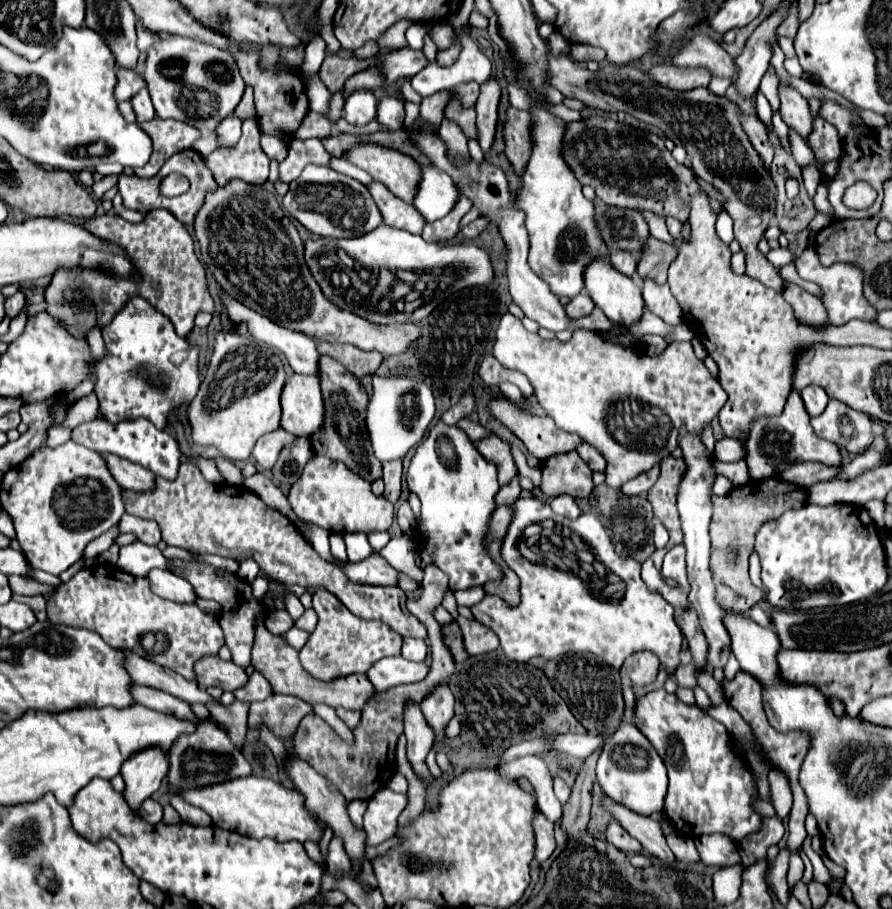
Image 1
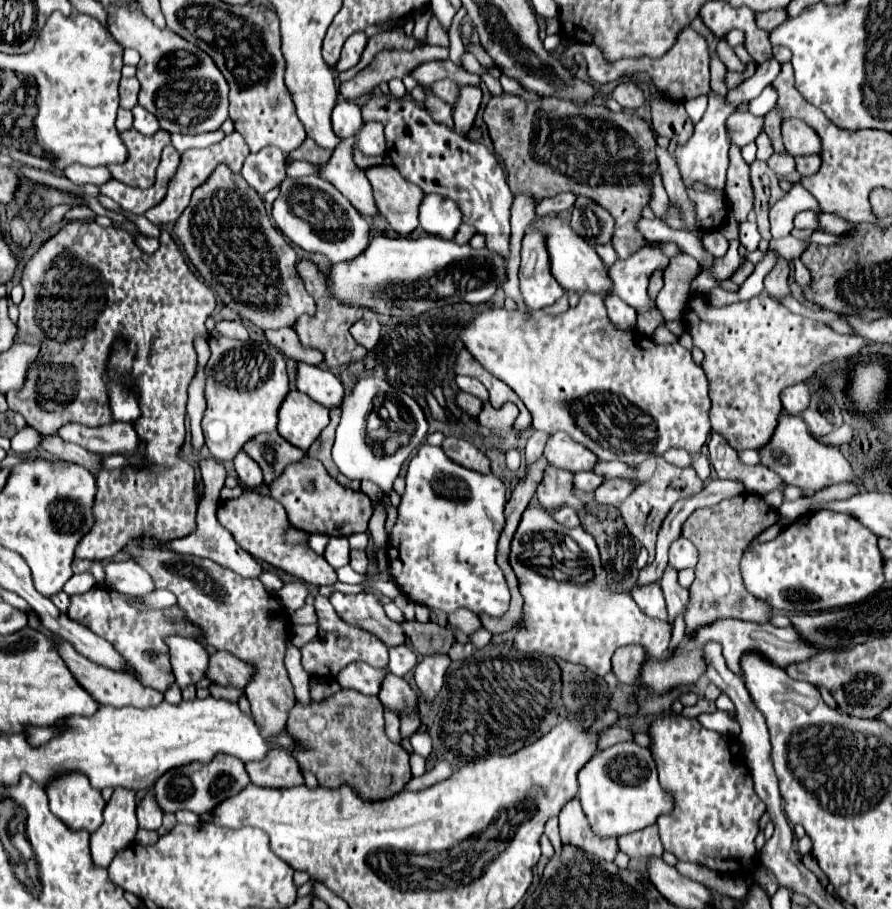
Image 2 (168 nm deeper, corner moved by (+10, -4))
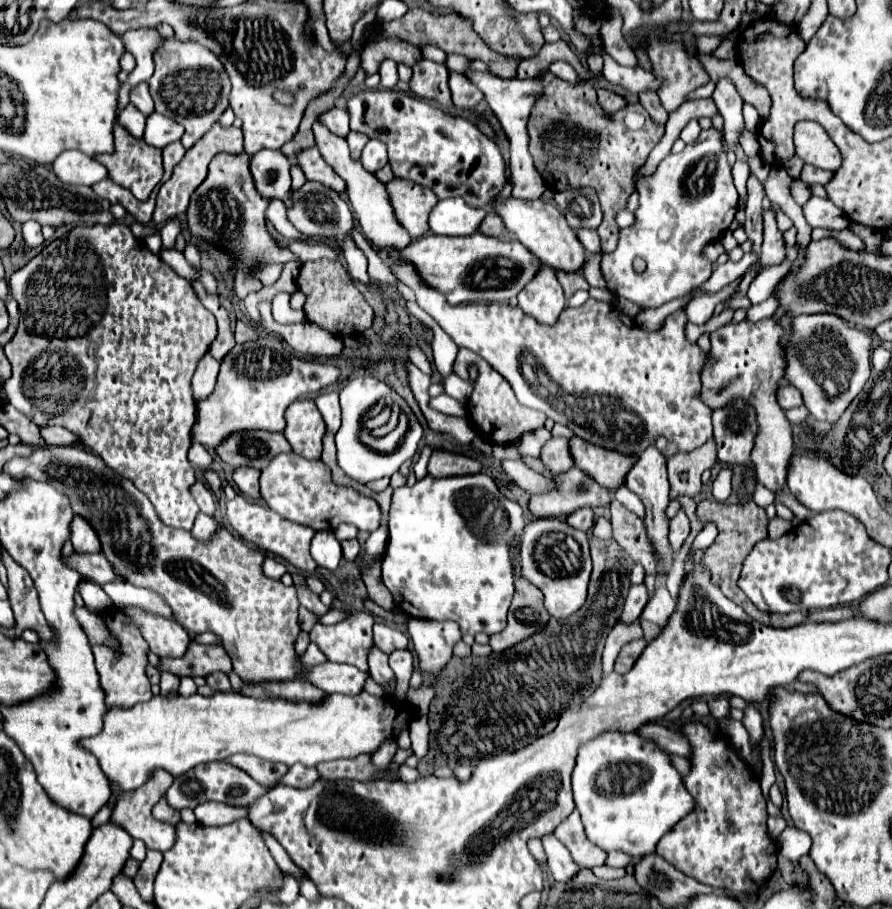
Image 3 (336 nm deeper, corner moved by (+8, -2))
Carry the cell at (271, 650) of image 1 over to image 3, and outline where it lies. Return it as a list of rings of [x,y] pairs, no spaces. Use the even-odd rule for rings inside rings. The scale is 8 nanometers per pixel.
[[[192,640],[192,646],[188,648],[188,654],[184,658],[164,658],[162,660],[162,668],[168,672],[174,672],[176,676],[184,678],[184,676],[210,676],[214,672],[224,672],[230,674],[232,672],[232,662],[226,654],[226,650],[218,644],[212,646],[200,646]]]

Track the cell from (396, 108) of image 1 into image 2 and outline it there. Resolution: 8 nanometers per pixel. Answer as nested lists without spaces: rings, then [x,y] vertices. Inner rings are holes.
[[[368,122],[360,128],[356,136],[356,146],[360,148],[362,154],[366,156],[378,156],[386,152],[386,142],[384,142],[384,128],[378,122]]]

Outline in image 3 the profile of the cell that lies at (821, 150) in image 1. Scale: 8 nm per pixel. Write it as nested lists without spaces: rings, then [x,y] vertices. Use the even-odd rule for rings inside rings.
[[[804,164],[802,174],[800,174],[800,180],[806,182],[806,184],[822,184],[822,186],[824,186],[830,178],[832,178],[832,172],[814,168],[814,166],[810,166],[810,164]]]

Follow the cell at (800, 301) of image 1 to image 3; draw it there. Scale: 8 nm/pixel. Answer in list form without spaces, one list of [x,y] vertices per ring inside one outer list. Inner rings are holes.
[[[764,212],[764,244],[760,250],[760,268],[778,266],[786,260],[786,248],[782,232],[776,226],[776,218],[772,212]]]

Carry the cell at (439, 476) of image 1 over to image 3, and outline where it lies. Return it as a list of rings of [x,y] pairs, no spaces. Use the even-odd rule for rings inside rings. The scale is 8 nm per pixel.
[[[480,472],[450,478],[434,478],[432,474],[426,474],[414,486],[394,490],[388,546],[382,560],[382,582],[390,590],[394,604],[414,618],[454,620],[462,634],[474,636],[486,632],[492,636],[506,626],[506,612],[514,594],[508,544],[514,534],[522,532],[524,524],[522,508],[508,500],[488,474]]]

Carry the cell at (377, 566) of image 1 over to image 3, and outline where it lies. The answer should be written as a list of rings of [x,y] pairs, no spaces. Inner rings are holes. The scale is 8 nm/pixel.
[[[356,538],[342,542],[342,556],[344,556],[348,562],[354,562],[354,560],[360,556],[360,544],[358,544]]]

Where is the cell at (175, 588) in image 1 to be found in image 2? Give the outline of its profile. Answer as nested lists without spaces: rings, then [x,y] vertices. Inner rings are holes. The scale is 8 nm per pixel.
[[[132,560],[126,562],[108,562],[104,564],[106,584],[122,594],[146,594],[154,590],[152,578],[144,568],[138,568]]]

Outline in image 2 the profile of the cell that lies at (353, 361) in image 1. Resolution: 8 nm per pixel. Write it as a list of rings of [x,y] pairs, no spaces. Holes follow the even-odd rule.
[[[300,260],[298,262],[298,274],[300,278],[304,280],[304,286],[306,290],[312,294],[314,302],[316,302],[316,314],[314,316],[302,316],[296,324],[294,324],[294,330],[298,332],[300,336],[300,342],[308,348],[318,348],[322,354],[324,354],[324,362],[328,364],[328,368],[340,368],[340,366],[346,366],[346,364],[352,364],[356,360],[362,360],[362,356],[366,356],[366,348],[362,348],[360,344],[356,344],[356,340],[352,340],[350,336],[350,326],[354,322],[358,322],[366,308],[362,306],[354,306],[354,304],[348,304],[348,302],[340,302],[336,298],[332,298],[332,290],[328,286],[328,280],[326,276],[316,268],[314,262],[310,260]]]

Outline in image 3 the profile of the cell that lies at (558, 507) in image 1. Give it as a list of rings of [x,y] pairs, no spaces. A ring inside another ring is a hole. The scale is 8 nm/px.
[[[580,508],[580,510],[572,512],[566,522],[572,528],[578,528],[578,530],[584,530],[586,532],[594,524],[594,512],[592,512],[592,508]]]

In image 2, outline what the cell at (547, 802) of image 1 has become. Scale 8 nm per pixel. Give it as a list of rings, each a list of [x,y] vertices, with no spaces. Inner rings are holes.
[[[550,818],[550,820],[546,822],[546,832],[544,832],[544,834],[546,834],[548,840],[552,842],[556,854],[560,854],[560,850],[562,850],[562,842],[560,842],[560,836],[558,836],[558,820],[556,820],[556,818]]]

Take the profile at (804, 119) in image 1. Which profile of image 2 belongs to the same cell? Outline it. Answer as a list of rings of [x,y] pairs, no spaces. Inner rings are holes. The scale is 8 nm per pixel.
[[[792,118],[782,124],[784,146],[792,156],[810,156],[822,152],[822,140],[806,122]]]

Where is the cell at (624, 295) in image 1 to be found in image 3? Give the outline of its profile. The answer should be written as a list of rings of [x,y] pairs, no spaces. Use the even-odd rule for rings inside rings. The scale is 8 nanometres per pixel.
[[[496,198],[496,206],[492,206],[492,210],[502,216],[508,232],[514,232],[516,238],[528,250],[532,250],[536,258],[540,258],[540,262],[554,268],[556,272],[576,272],[580,276],[584,274],[582,266],[586,264],[586,250],[578,240],[576,230],[568,226],[564,214],[560,214],[560,210],[552,202],[544,202],[544,200],[522,202],[516,198],[508,198],[508,202],[502,204],[500,198]]]

